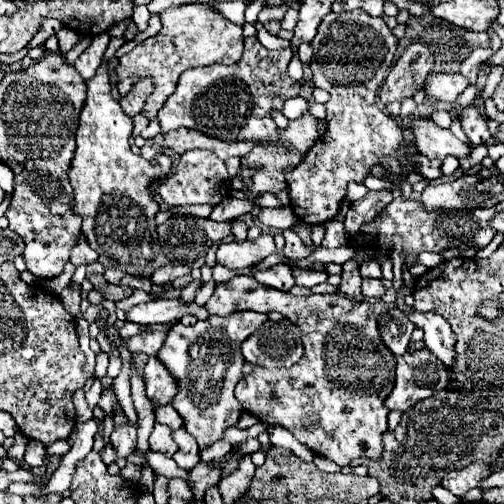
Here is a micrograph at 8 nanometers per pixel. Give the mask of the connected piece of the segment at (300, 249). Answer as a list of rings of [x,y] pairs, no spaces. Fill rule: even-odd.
[[[286,230],[282,232],[284,234],[284,240],[286,240],[286,246],[284,246],[284,254],[288,260],[296,262],[296,260],[304,260],[310,256],[310,250],[302,244],[302,240],[292,232],[292,230]]]

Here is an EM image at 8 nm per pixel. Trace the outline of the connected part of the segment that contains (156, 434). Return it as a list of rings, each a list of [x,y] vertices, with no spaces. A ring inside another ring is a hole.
[[[154,424],[154,430],[152,430],[148,442],[150,442],[150,450],[160,452],[164,456],[172,456],[176,452],[176,442],[172,440],[172,430],[168,426]]]

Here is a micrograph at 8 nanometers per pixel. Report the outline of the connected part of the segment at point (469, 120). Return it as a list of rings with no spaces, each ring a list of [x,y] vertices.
[[[468,106],[468,108],[462,112],[460,122],[462,122],[462,130],[464,130],[470,146],[486,144],[486,140],[490,138],[488,122],[480,116],[480,112],[478,112],[474,106]]]

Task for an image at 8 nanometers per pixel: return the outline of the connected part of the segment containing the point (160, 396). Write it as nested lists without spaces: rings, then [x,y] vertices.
[[[148,358],[144,368],[144,384],[146,384],[146,396],[156,406],[166,406],[172,402],[172,396],[176,394],[176,384],[172,384],[172,378],[164,370],[164,364],[160,364],[156,358]]]

